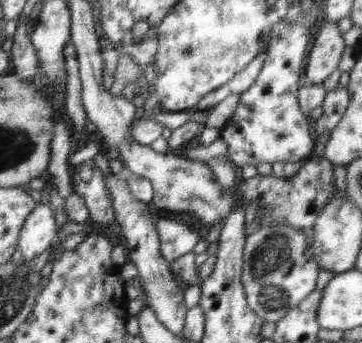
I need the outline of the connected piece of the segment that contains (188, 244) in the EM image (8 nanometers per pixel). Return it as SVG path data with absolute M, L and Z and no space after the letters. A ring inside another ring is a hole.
M168 217L156 218L155 226L160 240L160 253L168 266L171 266L176 258L192 251L200 241L198 229L186 225L184 221Z

